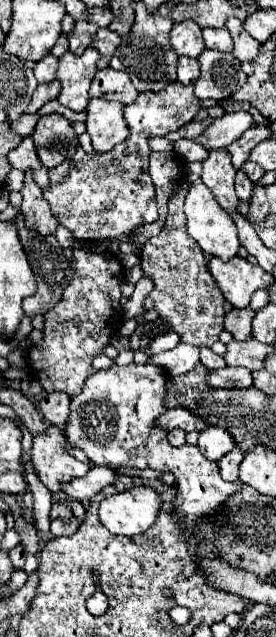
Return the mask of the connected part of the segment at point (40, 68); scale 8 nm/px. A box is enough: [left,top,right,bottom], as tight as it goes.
[34,54,58,84]

